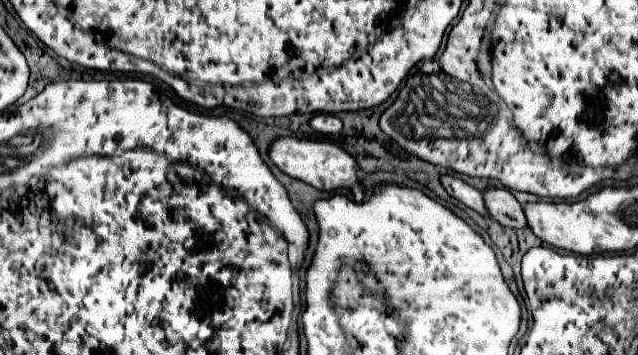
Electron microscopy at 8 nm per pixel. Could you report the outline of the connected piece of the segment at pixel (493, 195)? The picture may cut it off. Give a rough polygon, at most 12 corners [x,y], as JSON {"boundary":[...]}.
{"boundary":[[486,188],[484,206],[492,220],[524,228],[520,202],[506,188]]}

